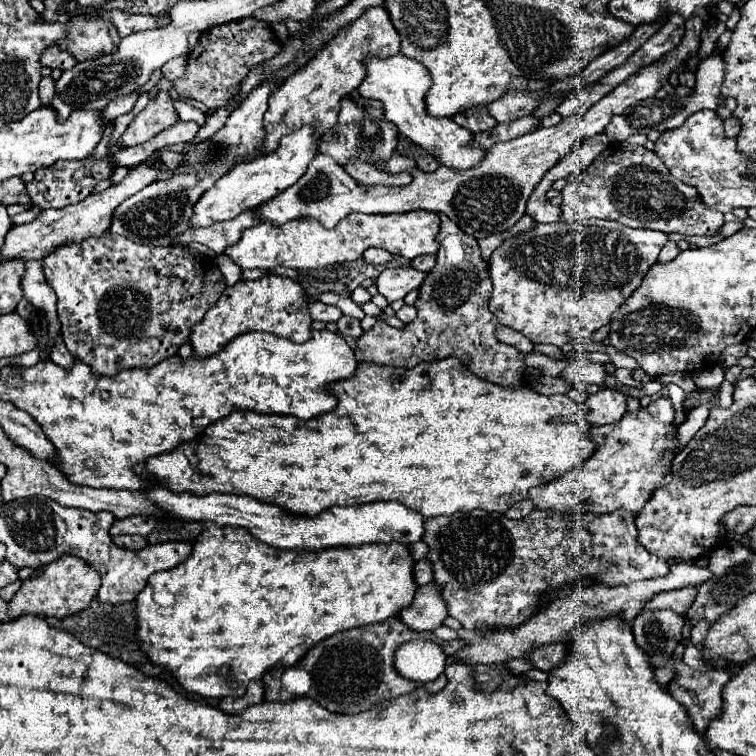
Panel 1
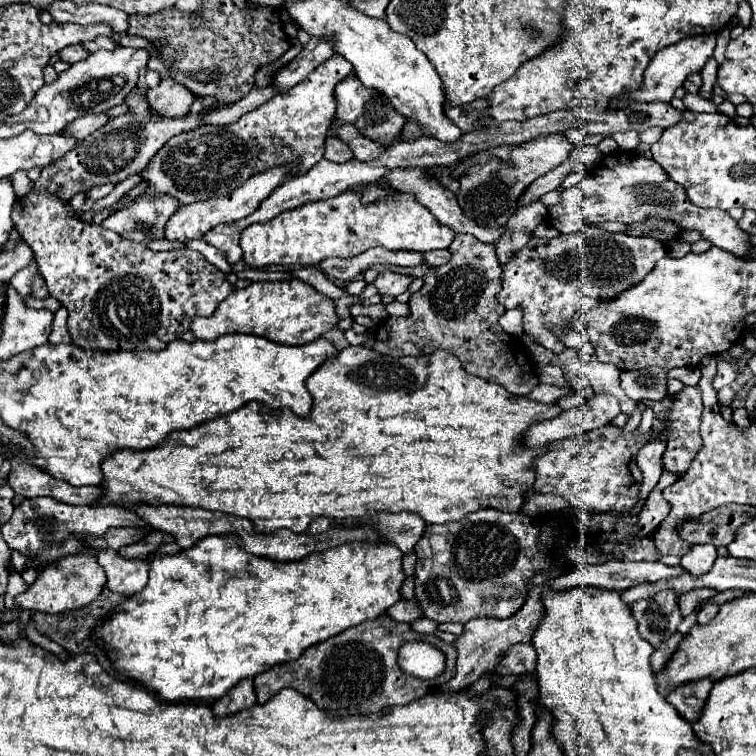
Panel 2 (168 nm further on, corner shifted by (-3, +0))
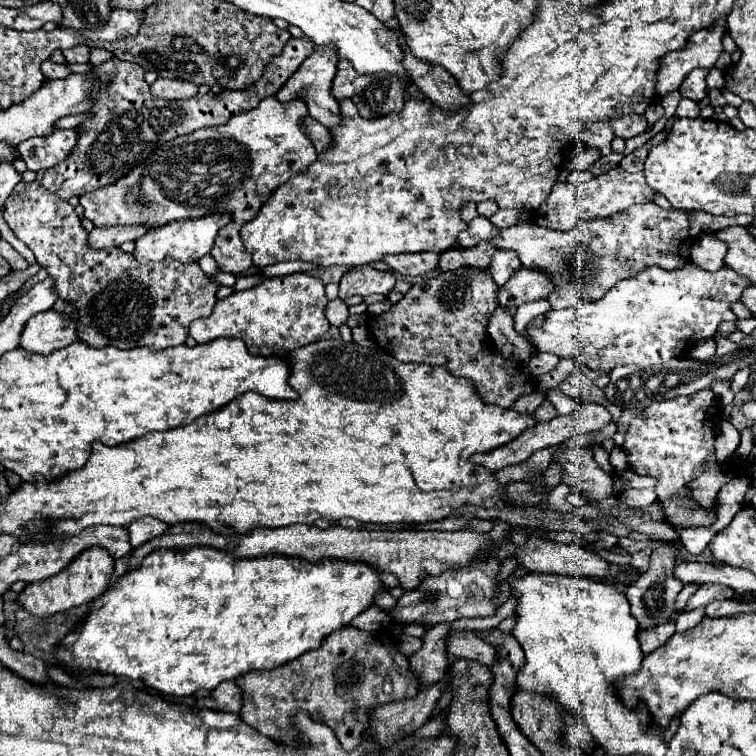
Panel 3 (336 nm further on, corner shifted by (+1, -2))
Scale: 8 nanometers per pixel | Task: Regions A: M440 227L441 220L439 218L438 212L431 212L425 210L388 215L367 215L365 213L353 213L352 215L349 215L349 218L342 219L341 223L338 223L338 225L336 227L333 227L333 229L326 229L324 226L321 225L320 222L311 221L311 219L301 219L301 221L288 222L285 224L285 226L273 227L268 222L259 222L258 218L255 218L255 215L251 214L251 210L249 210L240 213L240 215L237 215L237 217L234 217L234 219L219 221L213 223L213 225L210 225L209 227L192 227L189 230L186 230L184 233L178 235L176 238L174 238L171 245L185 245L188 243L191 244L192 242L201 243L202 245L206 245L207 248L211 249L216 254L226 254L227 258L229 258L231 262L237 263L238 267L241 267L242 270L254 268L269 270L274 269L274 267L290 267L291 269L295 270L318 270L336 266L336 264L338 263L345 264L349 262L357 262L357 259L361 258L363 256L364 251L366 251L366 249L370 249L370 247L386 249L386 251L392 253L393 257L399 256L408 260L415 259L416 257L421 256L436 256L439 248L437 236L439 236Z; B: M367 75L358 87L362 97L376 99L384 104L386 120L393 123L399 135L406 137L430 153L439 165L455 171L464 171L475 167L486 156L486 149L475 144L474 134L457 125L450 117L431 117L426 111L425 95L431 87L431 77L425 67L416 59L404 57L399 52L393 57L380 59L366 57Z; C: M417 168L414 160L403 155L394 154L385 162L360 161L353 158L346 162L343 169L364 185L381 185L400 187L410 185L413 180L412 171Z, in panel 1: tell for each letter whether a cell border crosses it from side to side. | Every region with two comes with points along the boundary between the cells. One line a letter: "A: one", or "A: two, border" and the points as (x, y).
A: two, border (259, 223), (249, 226), (224, 253)
B: one
C: two, border (373, 161), (372, 163), (377, 168), (393, 173), (401, 171), (411, 172)

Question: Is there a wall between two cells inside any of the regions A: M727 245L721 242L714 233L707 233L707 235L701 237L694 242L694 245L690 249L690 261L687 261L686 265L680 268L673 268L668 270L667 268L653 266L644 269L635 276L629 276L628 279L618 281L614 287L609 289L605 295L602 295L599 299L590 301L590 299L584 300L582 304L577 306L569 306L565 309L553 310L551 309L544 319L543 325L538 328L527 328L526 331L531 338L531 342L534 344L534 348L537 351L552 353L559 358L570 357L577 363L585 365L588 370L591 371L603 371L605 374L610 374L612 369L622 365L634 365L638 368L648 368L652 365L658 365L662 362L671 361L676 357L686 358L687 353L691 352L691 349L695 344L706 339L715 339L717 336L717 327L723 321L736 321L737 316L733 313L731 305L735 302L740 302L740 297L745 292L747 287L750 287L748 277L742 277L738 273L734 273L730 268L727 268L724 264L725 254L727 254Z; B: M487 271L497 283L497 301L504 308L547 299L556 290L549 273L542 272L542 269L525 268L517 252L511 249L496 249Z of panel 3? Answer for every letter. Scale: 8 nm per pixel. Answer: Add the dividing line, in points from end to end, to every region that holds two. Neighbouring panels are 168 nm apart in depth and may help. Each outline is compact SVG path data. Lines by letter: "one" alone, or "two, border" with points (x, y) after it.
A: two, border (690, 260), (708, 270), (715, 270), (723, 263)
B: two, border (522, 265), (510, 277), (498, 287)

